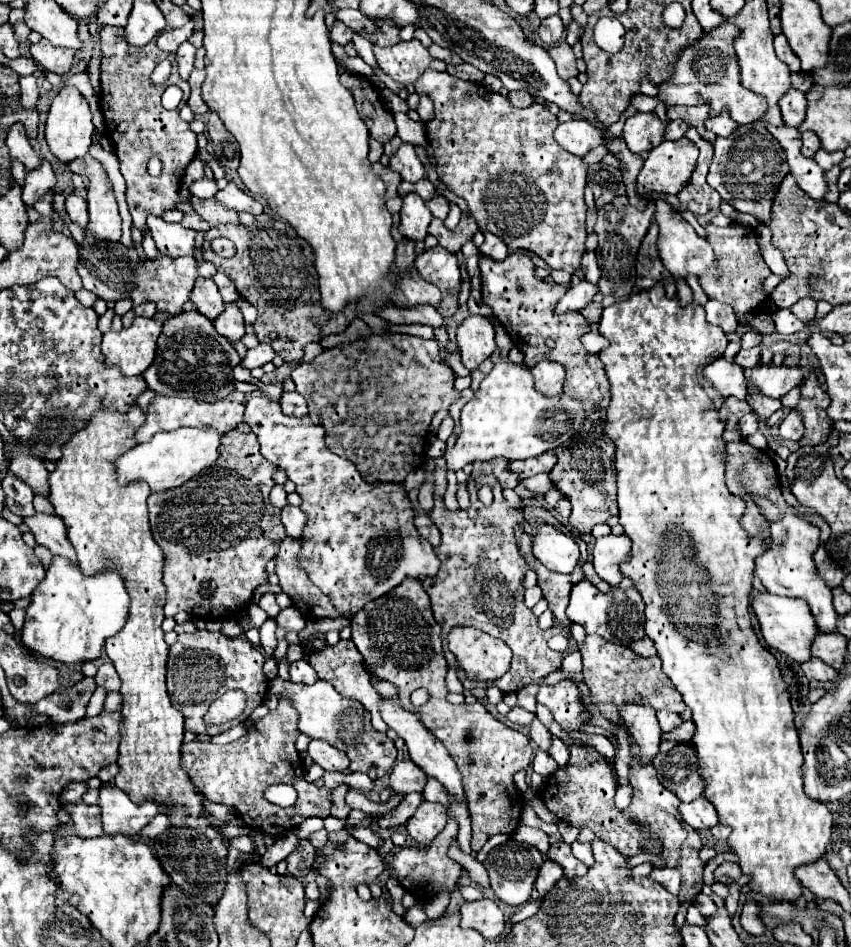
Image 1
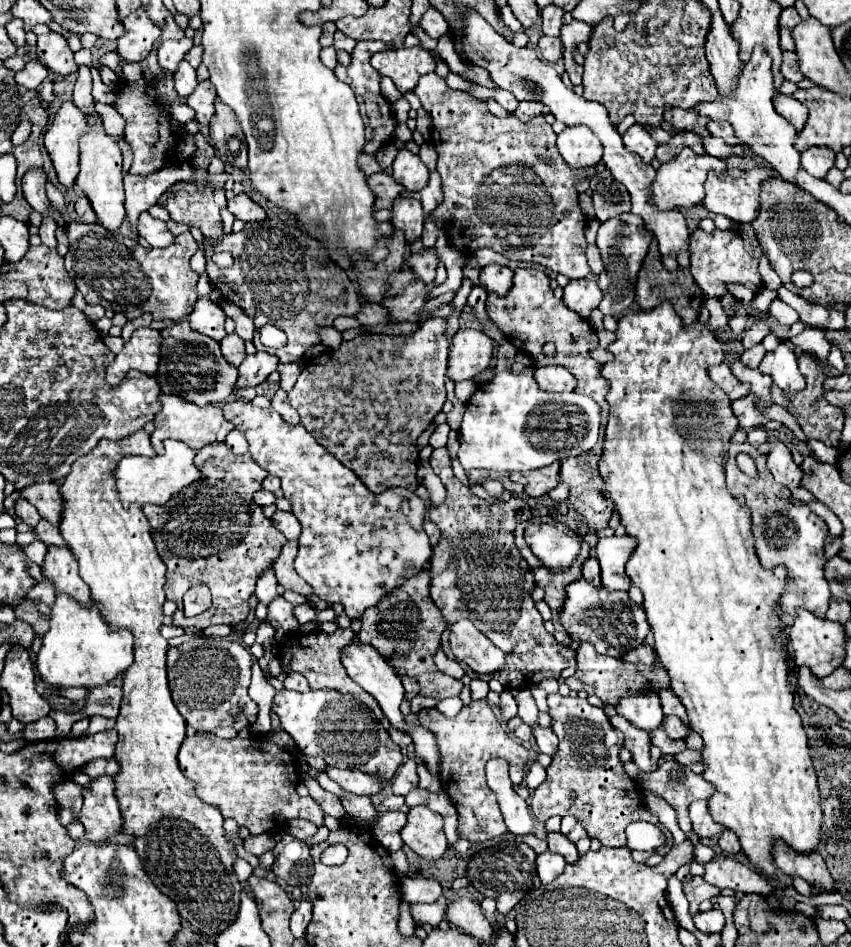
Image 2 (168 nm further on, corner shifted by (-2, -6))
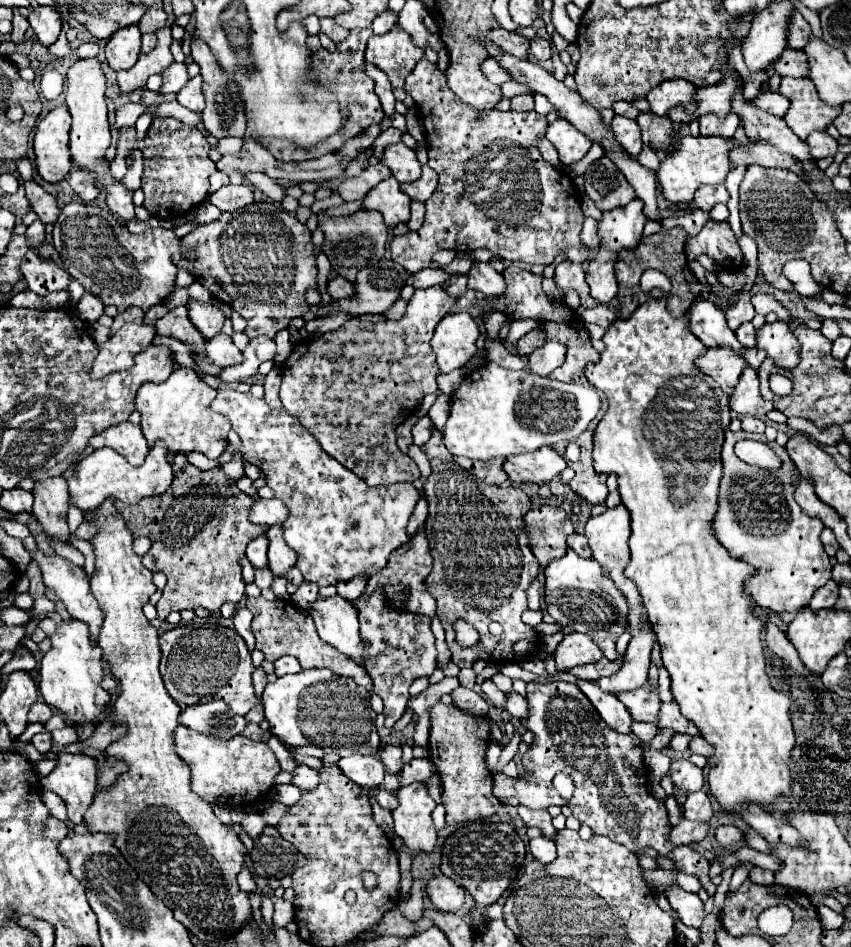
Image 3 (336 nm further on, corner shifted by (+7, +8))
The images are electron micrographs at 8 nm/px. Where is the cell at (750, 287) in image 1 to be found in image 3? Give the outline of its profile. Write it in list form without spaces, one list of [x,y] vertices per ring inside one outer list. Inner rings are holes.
[[[708,220],[704,228],[698,232],[698,236],[692,236],[686,240],[684,252],[688,260],[696,260],[698,256],[706,254],[720,268],[730,272],[740,270],[744,264],[744,256],[740,252],[740,246],[736,244],[736,236],[728,222]]]

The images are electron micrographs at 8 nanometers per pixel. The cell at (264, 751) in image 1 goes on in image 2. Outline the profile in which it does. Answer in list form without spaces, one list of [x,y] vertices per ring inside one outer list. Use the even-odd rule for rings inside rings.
[[[189,736],[179,748],[179,766],[185,778],[197,784],[197,796],[203,802],[215,806],[225,818],[233,818],[239,826],[245,826],[251,835],[283,830],[293,818],[303,818],[323,826],[321,806],[313,798],[301,798],[295,792],[299,782],[297,760],[269,738],[267,742],[271,748],[259,750],[251,746],[251,740],[239,736],[233,740]]]

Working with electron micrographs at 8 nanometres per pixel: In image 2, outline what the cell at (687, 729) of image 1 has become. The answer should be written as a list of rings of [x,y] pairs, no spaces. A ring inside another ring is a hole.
[[[659,726],[659,728],[655,728],[651,734],[651,742],[653,742],[653,746],[657,746],[665,756],[675,756],[675,754],[679,754],[679,752],[683,752],[685,750],[685,740],[683,742],[679,742],[679,740],[673,740],[673,738],[669,738],[667,734],[663,734],[663,728]]]

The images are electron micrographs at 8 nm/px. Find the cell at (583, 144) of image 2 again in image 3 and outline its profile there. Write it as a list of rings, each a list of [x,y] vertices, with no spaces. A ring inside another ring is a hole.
[[[558,118],[556,122],[552,122],[546,130],[546,138],[554,144],[554,148],[560,154],[560,162],[564,166],[578,162],[586,156],[586,152],[592,146],[592,140],[586,138],[580,130],[576,130],[576,126],[572,126],[568,120]]]

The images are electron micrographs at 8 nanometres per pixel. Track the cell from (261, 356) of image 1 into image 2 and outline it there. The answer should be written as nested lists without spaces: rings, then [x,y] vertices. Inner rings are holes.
[[[257,352],[253,356],[247,356],[243,360],[243,364],[239,366],[239,378],[237,378],[237,386],[239,388],[249,388],[249,386],[259,386],[261,382],[265,382],[265,378],[277,370],[279,366],[279,358],[275,354],[269,352]]]

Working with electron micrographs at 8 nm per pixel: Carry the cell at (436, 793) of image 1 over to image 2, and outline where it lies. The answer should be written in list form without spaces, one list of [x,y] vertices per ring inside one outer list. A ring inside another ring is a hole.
[[[419,764],[417,766],[417,776],[419,776],[419,788],[425,788],[425,790],[431,790],[431,792],[439,792],[441,790],[441,782],[437,776],[433,776],[425,764]]]

